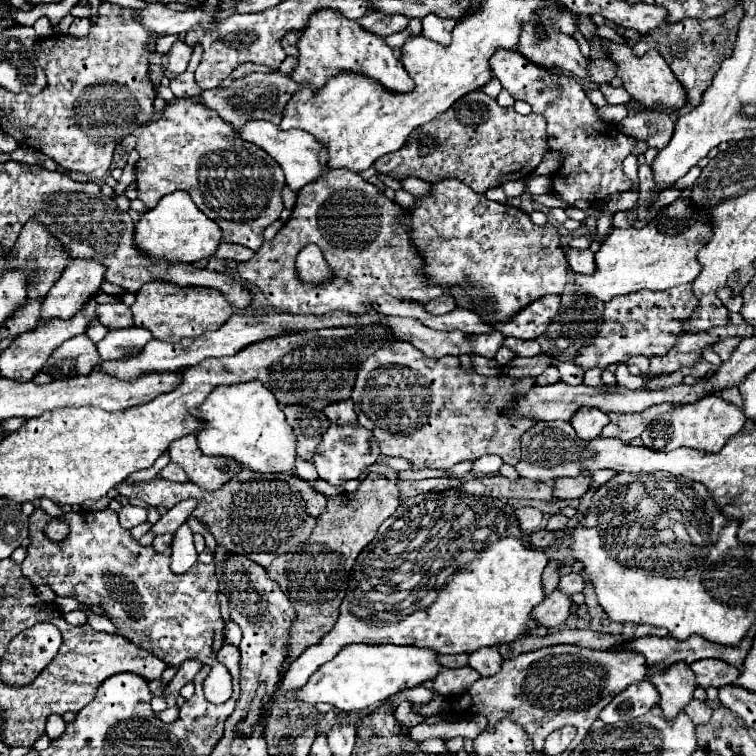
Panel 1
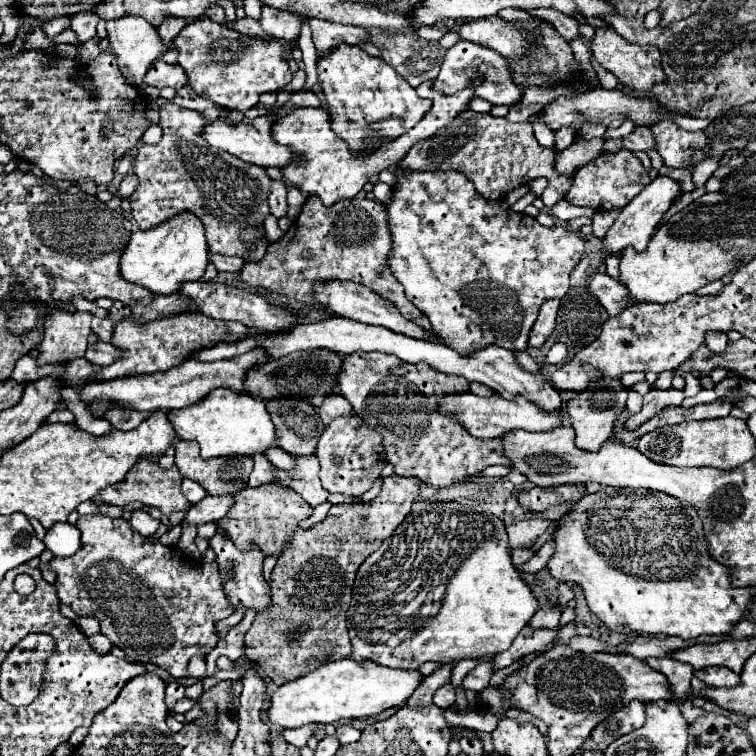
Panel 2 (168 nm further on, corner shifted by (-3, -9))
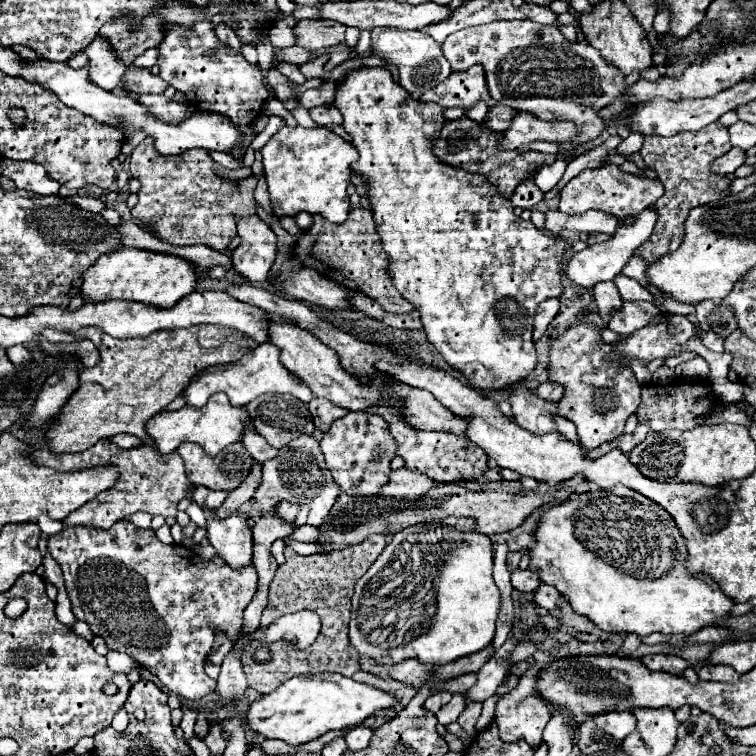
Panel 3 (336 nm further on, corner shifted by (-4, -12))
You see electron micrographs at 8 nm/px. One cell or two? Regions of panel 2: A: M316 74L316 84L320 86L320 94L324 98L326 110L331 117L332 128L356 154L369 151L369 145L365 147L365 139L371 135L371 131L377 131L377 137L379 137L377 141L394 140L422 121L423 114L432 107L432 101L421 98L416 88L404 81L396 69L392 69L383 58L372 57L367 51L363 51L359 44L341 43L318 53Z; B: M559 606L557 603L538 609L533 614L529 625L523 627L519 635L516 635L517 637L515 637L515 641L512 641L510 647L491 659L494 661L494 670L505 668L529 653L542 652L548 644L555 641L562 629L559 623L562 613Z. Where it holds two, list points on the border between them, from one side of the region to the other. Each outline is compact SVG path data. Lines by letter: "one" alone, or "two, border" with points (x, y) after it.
A: one
B: two, border (529, 625), (534, 628), (553, 628), (559, 625)

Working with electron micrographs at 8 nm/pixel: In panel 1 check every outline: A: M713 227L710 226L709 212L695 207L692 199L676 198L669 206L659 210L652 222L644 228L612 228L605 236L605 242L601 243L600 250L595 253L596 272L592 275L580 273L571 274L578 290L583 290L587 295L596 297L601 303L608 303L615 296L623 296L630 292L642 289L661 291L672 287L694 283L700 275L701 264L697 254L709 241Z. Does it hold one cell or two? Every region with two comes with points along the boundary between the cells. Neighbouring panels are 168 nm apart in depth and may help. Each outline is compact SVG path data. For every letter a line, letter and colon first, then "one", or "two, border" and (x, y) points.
A: one

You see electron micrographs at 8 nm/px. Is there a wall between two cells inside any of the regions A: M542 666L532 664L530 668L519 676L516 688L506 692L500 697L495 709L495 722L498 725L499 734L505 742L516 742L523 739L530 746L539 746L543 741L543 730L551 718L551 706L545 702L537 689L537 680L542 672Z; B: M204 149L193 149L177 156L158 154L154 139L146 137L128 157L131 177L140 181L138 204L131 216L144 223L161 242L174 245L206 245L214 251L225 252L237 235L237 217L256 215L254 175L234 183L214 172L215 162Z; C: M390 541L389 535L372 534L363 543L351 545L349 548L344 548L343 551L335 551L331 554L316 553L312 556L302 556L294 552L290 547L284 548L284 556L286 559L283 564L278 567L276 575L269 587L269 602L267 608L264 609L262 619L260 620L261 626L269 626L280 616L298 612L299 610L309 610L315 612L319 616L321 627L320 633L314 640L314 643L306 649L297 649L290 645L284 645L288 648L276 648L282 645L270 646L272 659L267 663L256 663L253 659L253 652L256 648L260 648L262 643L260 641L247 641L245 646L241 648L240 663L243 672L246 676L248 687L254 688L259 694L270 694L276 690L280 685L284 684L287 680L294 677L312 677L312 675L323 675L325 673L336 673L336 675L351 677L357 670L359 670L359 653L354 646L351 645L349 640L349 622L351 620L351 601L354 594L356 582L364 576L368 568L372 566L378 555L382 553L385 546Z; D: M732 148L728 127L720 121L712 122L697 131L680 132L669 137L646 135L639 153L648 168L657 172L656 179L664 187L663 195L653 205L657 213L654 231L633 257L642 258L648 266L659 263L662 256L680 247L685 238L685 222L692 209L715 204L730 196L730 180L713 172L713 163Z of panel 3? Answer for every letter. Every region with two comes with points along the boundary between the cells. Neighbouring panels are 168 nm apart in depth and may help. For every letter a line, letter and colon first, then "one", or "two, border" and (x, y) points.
A: one
B: one
C: one
D: one

